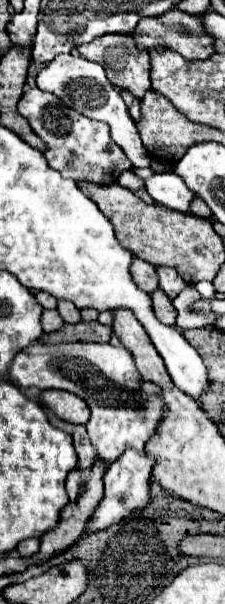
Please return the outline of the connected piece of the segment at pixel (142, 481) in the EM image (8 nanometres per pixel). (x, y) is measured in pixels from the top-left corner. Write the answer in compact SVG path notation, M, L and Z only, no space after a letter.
M128 449L124 451L124 455L120 455L120 459L116 459L116 463L110 463L106 473L104 473L104 497L98 503L98 507L94 509L94 515L90 519L90 523L86 525L86 531L80 539L104 531L116 523L120 523L122 519L130 519L136 513L144 511L150 503L152 503L152 495L150 495L150 477L152 477L152 467L156 465L156 459L148 453L140 453L136 449Z

